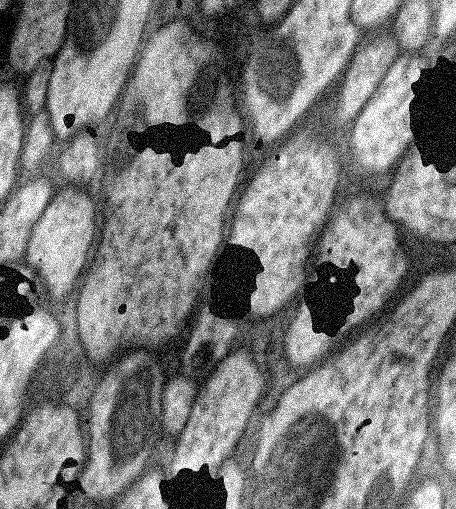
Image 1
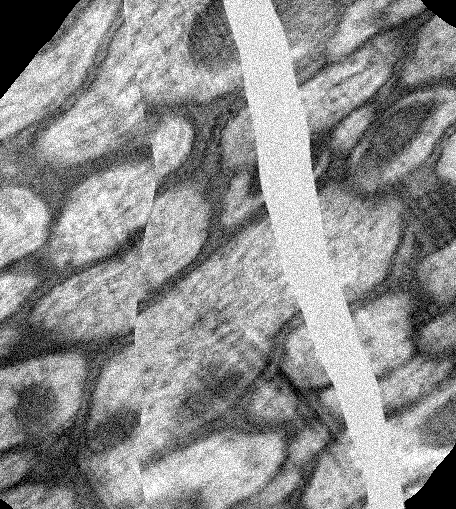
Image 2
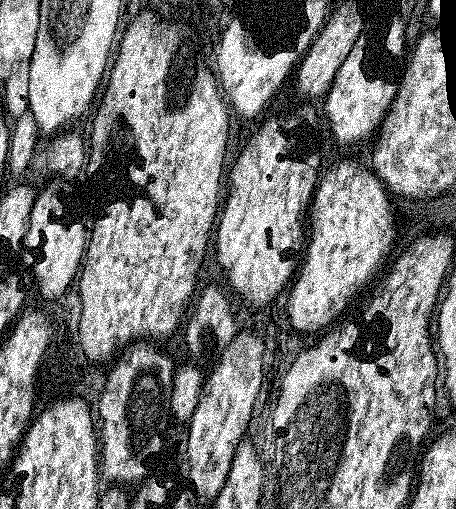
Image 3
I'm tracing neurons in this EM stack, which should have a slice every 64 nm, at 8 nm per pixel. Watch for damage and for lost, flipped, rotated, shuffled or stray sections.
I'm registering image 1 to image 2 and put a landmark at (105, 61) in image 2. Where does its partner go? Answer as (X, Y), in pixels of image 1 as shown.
(424, 394)

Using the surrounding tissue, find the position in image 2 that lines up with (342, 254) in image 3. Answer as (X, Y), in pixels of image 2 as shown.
(125, 198)

